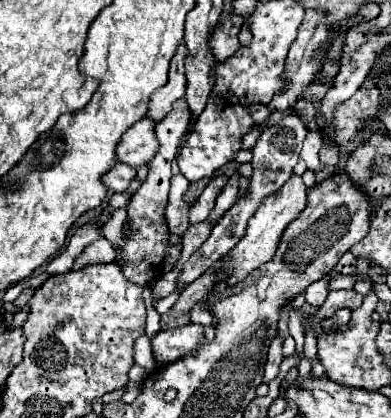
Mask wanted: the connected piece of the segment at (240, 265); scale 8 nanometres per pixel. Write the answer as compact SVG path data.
M291 175L289 181L281 189L277 189L275 193L267 195L261 201L261 205L257 207L255 215L249 219L245 237L235 245L235 249L231 249L221 259L223 261L223 269L221 269L221 275L217 275L217 281L227 281L229 285L235 285L237 281L245 279L253 269L257 269L259 265L267 263L275 255L279 237L283 235L285 227L305 209L305 203L307 203L307 187L305 187L305 183L301 181L299 175Z

